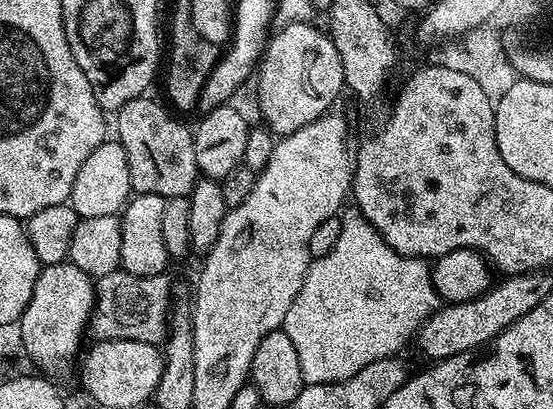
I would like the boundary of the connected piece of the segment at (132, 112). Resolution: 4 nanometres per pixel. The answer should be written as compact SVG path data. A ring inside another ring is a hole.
M145 95L130 99L130 103L126 103L115 114L114 133L130 163L132 192L149 193L165 199L187 197L198 180L196 146L192 144L193 130L175 121L171 117L173 114L163 104L160 106L150 98Z

